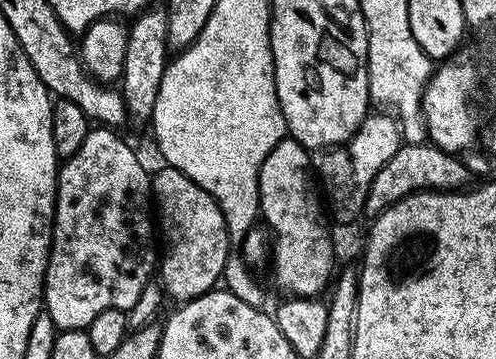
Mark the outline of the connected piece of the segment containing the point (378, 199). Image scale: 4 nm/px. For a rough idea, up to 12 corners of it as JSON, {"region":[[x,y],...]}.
{"region":[[402,144],[377,171],[363,213],[374,219],[420,191],[472,184],[458,156]]}

